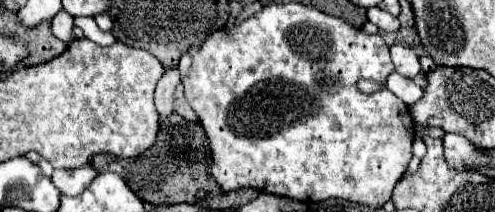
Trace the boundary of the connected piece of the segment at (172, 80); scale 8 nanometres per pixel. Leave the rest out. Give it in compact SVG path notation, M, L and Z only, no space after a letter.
M168 69L162 75L162 79L158 81L158 87L156 87L156 109L158 109L162 119L166 119L166 117L170 117L174 113L174 91L176 91L178 83L180 83L178 69Z

